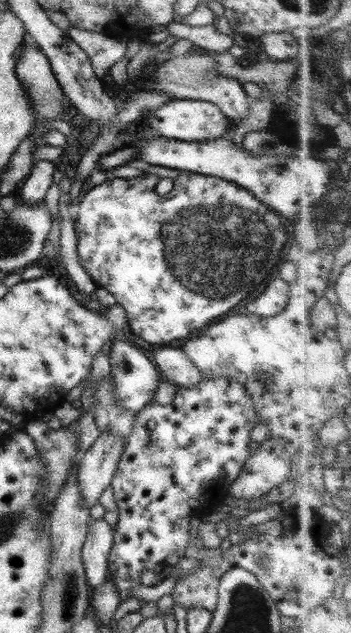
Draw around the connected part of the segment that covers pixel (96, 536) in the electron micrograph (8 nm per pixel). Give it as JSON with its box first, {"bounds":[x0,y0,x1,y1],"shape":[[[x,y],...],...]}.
{"bounds":[82,518,114,588],"shape":[[[103,518],[90,521],[82,549],[87,585],[97,588],[107,577],[108,559],[114,542],[114,530]]]}

